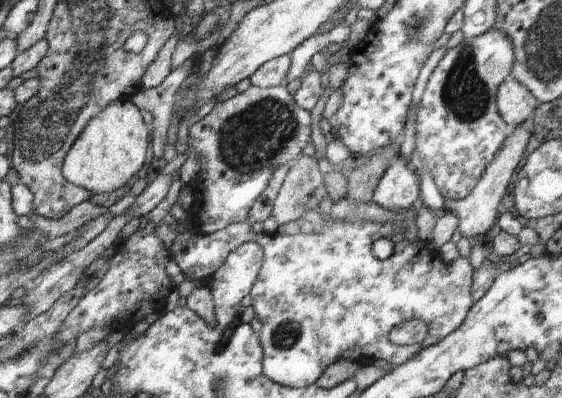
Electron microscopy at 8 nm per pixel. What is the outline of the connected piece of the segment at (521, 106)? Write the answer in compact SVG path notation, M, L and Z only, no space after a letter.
M514 78L504 80L496 90L495 106L498 115L512 129L533 115L537 99Z

